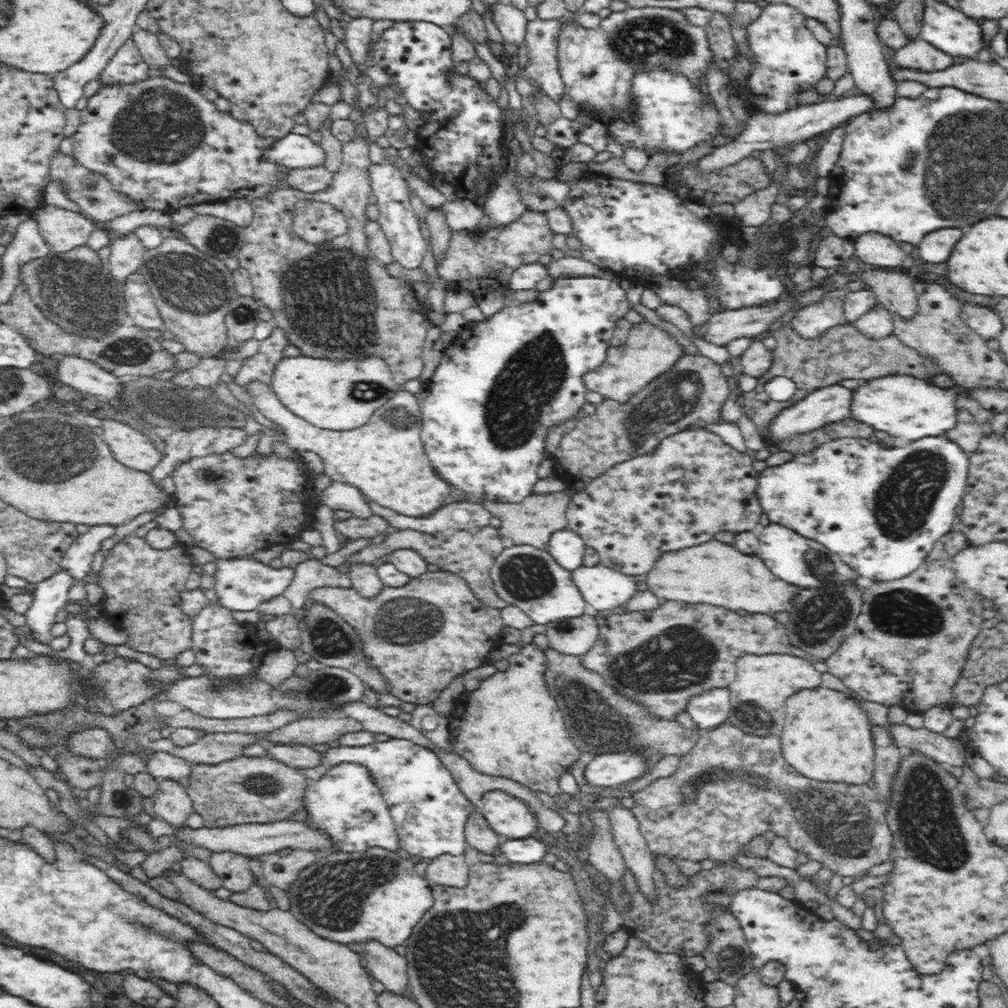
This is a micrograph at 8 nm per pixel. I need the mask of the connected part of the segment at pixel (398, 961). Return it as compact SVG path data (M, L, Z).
M370 942L366 944L363 953L364 963L369 968L369 974L384 985L384 990L395 996L406 997L408 990L407 959L396 953L394 949L384 947L380 943Z

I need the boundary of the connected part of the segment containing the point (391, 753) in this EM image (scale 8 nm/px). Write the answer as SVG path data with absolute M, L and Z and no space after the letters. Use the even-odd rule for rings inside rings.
M391 738L382 742L375 740L372 744L363 747L330 747L320 753L320 762L328 768L342 762L358 762L368 767L378 788L382 791L391 817L394 819L399 846L409 854L424 859L433 859L444 853L454 856L462 855L469 847L465 830L471 816L479 812L479 806L472 803L462 792L455 776L440 760L439 754L430 747L401 738Z

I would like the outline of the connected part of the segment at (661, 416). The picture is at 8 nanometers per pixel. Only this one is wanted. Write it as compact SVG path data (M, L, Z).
M699 352L693 355L690 353L684 355L668 374L659 376L649 384L648 388L627 403L622 404L605 399L598 404L597 412L594 415L574 420L574 426L568 429L570 432L567 430L562 434L560 450L554 453L555 474L558 478L564 479L569 488L582 489L592 479L599 477L615 464L654 449L654 446L664 437L672 436L685 428L696 428L696 424L704 425L714 422L718 418L716 412L722 402L734 394L732 380L724 376L720 365L710 358L700 355Z

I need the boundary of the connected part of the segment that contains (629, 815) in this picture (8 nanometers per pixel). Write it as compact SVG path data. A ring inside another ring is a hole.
M622 805L612 808L609 812L609 819L615 841L620 847L627 868L638 877L641 890L646 895L654 894L652 874L656 862L652 856L652 850L642 834L641 824L636 813Z

